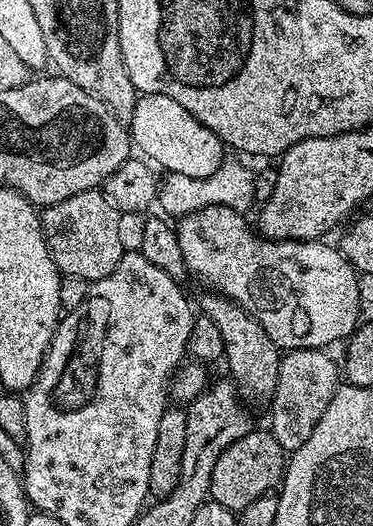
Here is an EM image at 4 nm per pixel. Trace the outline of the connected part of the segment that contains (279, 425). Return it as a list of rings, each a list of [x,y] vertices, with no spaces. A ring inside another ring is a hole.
[[[290,349],[282,356],[279,383],[275,383],[275,391],[271,398],[273,410],[269,413],[268,428],[286,454],[292,455],[296,449],[303,447],[303,443],[307,443],[307,439],[311,439],[315,423],[323,419],[327,403],[331,403],[338,391],[339,365],[327,354],[325,349]]]

